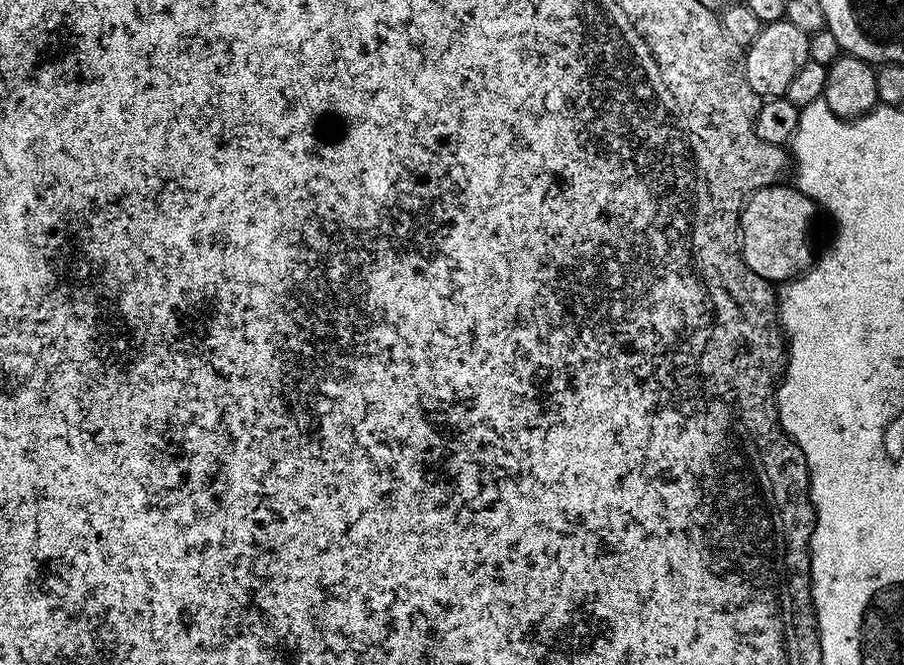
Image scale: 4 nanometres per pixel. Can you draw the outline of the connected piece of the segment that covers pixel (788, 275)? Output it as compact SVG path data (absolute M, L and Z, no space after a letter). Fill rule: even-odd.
M777 182L759 188L744 201L740 209L740 252L744 256L746 266L754 270L763 280L769 282L787 282L802 272L807 272L814 263L814 251L812 252L812 240L808 235L812 232L812 223L816 220L818 205L806 194L802 194L799 188L791 183Z

